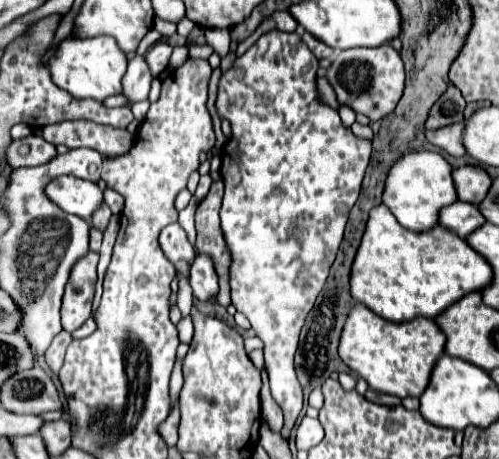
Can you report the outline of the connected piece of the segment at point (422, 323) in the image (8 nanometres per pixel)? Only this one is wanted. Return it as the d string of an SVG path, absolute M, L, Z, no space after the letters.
M355 304L347 314L347 322L341 332L339 358L375 392L393 394L399 398L419 398L429 384L433 364L443 354L443 346L445 336L429 318L419 316L397 324L373 314L363 304Z

